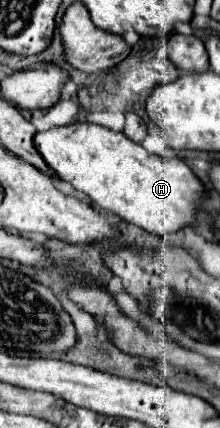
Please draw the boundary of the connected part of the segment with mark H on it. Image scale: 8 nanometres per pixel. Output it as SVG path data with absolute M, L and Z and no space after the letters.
M73 122L37 132L33 144L61 180L87 194L101 208L111 210L147 232L165 236L193 222L193 210L203 186L181 158L149 154L123 132L113 132L91 122Z

